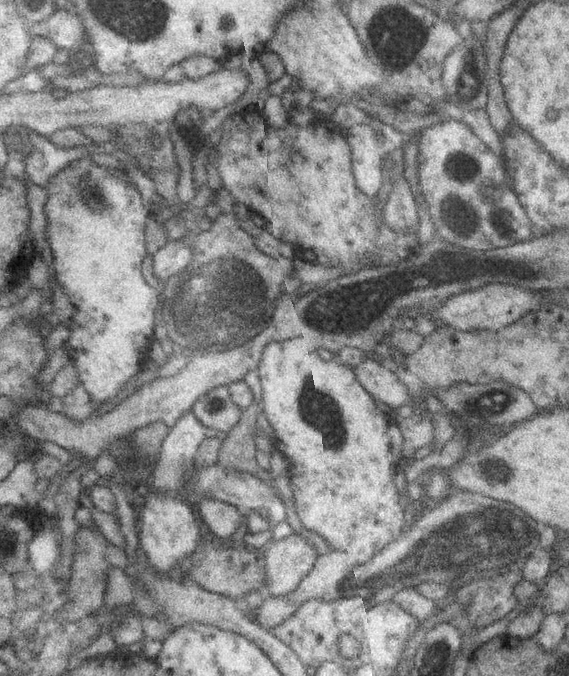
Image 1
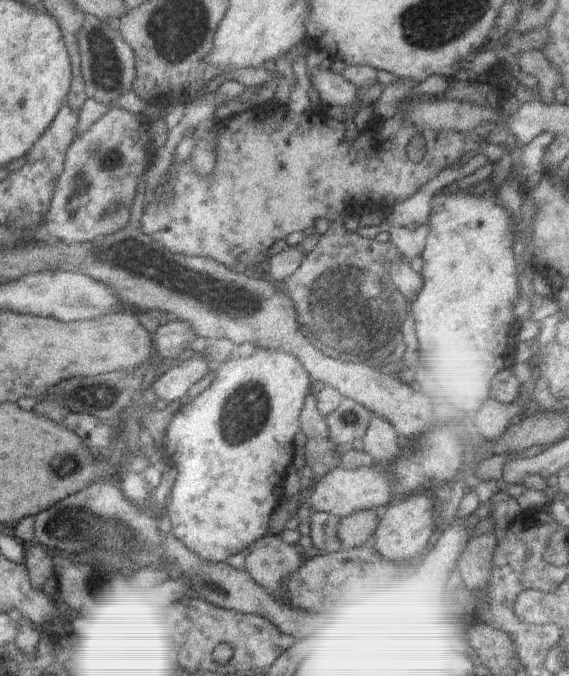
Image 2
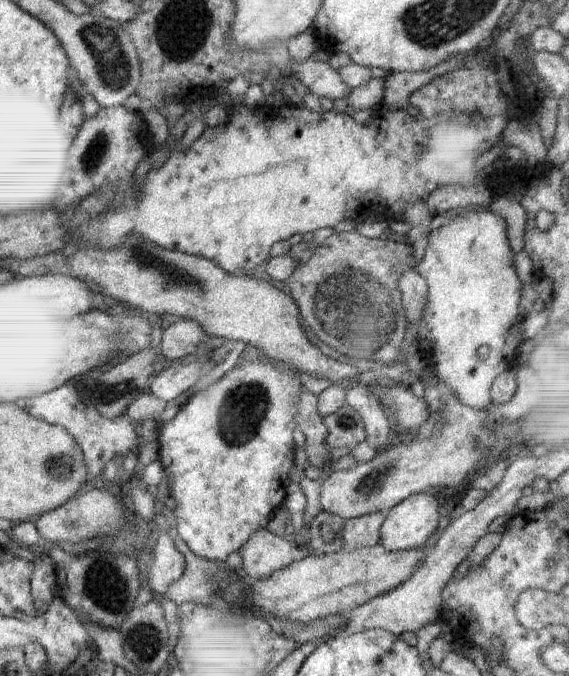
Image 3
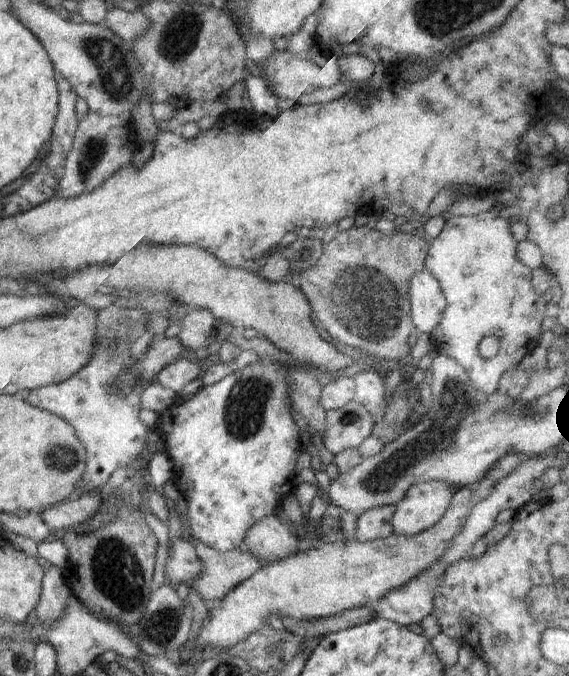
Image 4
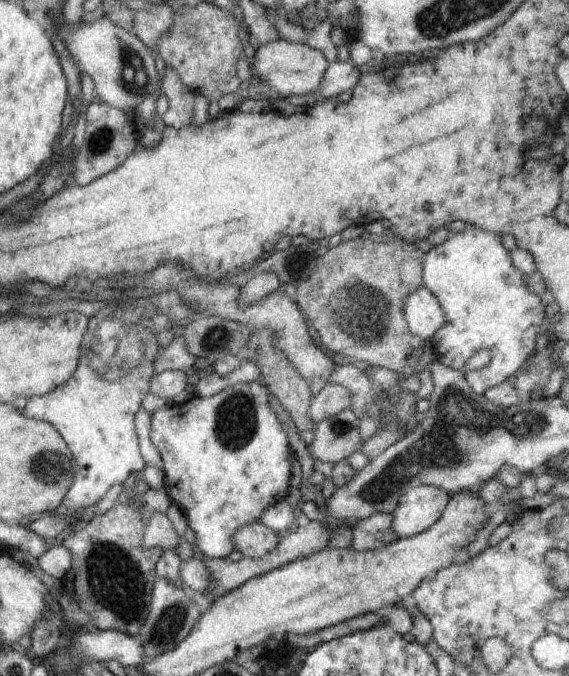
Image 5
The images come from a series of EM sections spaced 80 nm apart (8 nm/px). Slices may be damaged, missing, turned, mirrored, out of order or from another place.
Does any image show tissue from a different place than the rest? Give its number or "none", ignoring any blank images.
none

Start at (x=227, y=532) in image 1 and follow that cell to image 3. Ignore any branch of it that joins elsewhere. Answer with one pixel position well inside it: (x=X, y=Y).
(x=363, y=532)

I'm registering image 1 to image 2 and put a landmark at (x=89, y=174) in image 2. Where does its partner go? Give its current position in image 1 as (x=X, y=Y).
(x=480, y=182)

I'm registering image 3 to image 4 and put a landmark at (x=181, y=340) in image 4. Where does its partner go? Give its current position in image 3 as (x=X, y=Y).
(x=174, y=348)

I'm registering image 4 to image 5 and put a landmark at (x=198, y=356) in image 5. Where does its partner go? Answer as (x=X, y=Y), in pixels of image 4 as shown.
(x=205, y=348)

